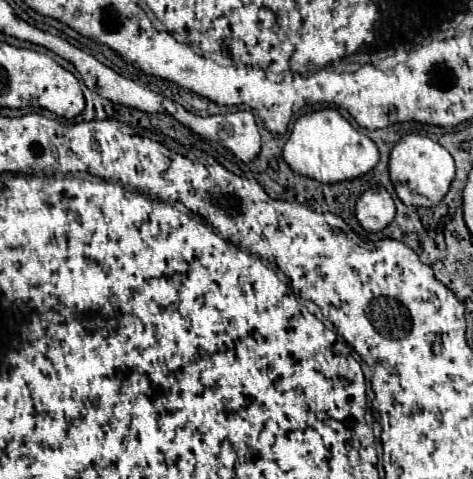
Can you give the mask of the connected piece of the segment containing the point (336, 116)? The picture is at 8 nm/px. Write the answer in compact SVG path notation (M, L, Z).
M322 109L302 115L294 123L282 155L294 173L312 177L320 183L352 181L366 175L378 163L376 143L358 133L336 109Z

